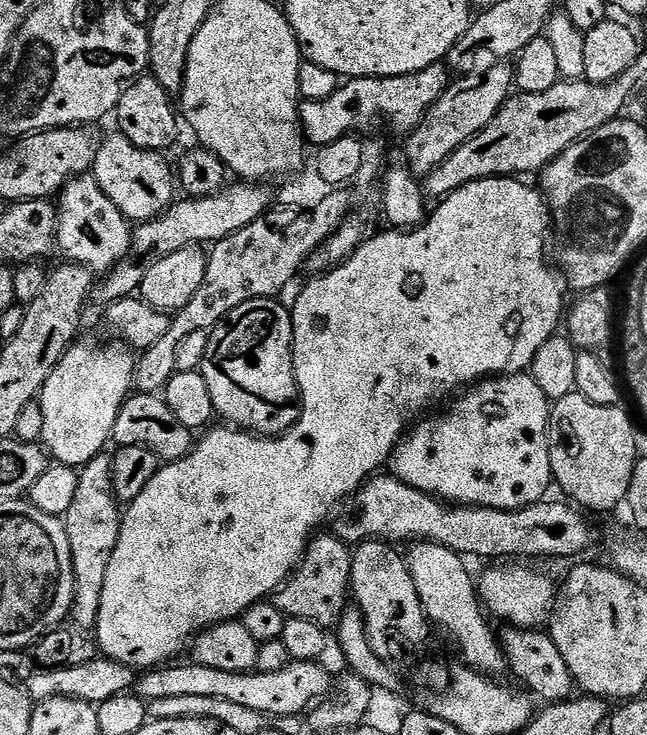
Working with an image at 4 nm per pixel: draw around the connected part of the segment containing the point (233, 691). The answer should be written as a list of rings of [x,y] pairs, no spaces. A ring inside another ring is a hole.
[[[293,660],[282,670],[270,672],[231,672],[213,670],[195,662],[172,662],[137,675],[135,695],[147,702],[158,698],[222,698],[222,702],[234,702],[250,710],[258,710],[263,716],[300,716],[333,691],[334,676],[314,660]]]

